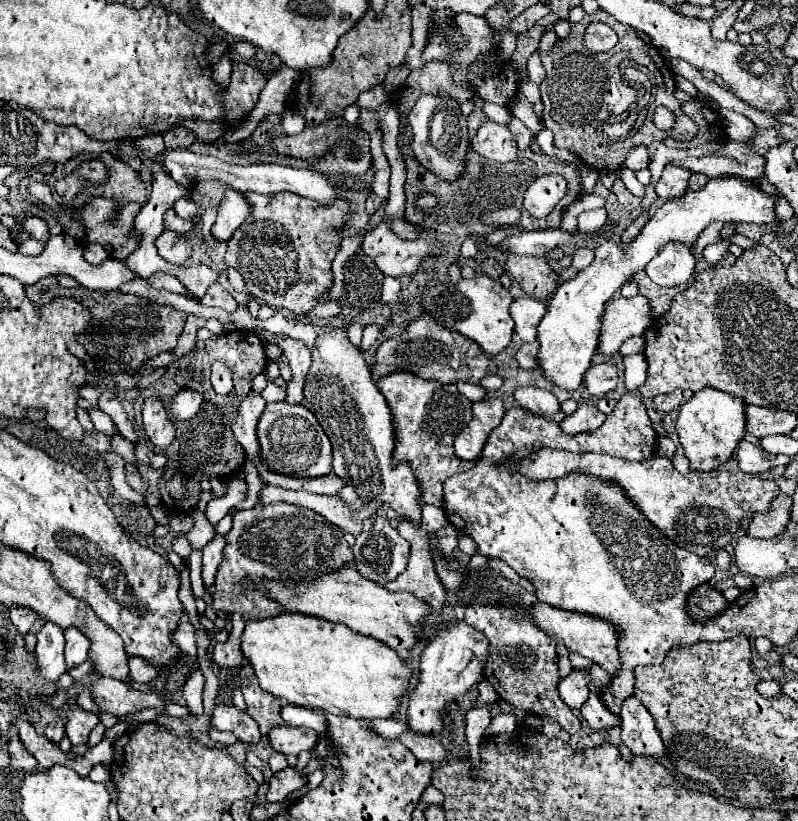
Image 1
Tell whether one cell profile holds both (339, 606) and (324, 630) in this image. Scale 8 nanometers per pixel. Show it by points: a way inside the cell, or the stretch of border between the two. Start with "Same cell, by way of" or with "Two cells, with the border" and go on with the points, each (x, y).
Two cells, with the border (290, 612), (313, 615), (326, 619), (326, 621), (332, 621), (332, 623), (343, 623), (348, 625), (352, 631), (368, 635)

